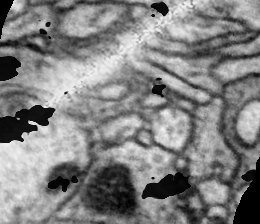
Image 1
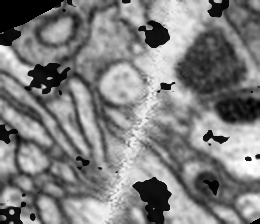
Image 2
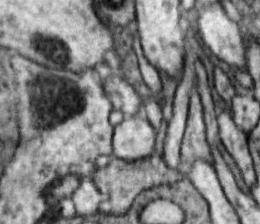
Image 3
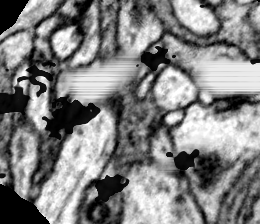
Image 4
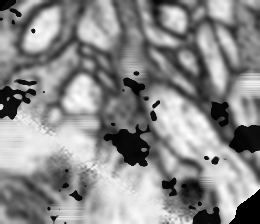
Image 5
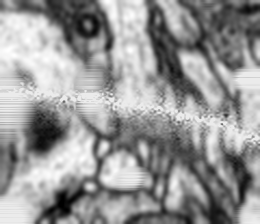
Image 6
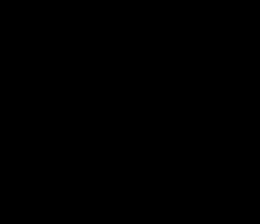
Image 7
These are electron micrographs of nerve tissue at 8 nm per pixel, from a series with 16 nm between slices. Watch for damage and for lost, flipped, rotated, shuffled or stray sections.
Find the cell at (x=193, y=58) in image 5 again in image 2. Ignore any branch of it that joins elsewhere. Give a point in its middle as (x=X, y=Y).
(x=59, y=169)

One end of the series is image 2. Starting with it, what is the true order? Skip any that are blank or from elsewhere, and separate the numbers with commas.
2, 3, 1, 6, 4, 5

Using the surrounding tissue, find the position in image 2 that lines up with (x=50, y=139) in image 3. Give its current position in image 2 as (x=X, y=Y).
(x=193, y=28)

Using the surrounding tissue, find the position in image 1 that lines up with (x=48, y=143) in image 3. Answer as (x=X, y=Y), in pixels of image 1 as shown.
(x=149, y=210)

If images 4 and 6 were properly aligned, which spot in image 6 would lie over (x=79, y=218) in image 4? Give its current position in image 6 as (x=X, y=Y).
(x=99, y=9)

